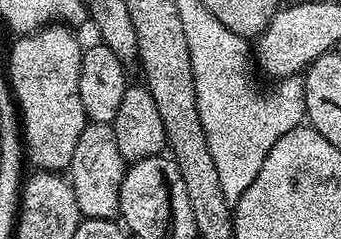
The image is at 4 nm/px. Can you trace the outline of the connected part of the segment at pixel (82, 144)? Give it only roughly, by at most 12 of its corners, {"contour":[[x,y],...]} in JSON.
{"contour":[[88,123],[69,180],[84,218],[119,212],[125,162],[110,124]]}

